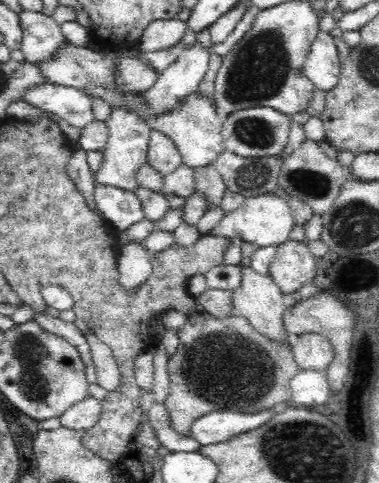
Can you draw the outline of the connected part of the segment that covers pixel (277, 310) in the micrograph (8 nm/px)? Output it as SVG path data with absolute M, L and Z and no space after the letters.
M242 243L242 260L240 261L240 271L242 271L242 283L232 292L232 304L234 305L234 315L244 317L263 336L271 340L287 339L287 332L284 329L283 314L287 309L283 300L284 293L280 292L280 287L271 279L271 275L260 274L249 265L249 259L258 246L255 244Z

